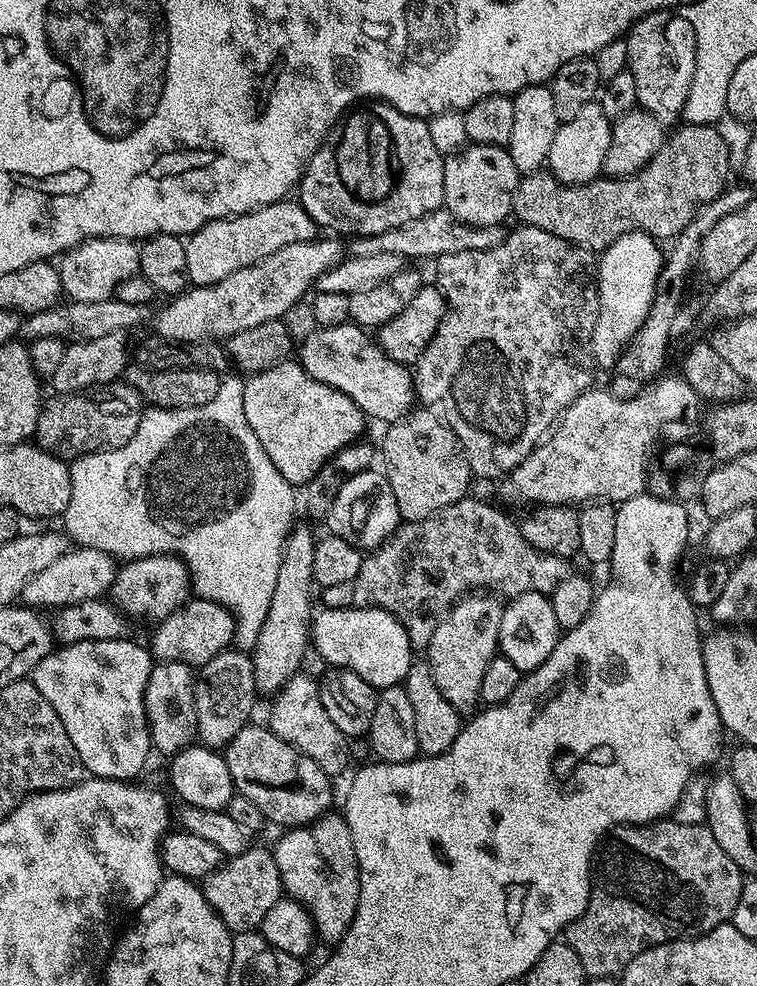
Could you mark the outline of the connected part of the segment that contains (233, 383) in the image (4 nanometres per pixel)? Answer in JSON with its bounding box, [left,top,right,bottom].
[62,374,296,650]

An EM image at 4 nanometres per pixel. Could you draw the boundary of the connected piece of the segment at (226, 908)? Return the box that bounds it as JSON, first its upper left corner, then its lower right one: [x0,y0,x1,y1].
[202,846,284,934]

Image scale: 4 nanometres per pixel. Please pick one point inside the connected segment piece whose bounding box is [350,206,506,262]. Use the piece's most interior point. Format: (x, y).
(437, 233)

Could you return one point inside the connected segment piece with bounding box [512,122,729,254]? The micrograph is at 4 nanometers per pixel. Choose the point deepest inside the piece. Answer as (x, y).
(691, 168)

